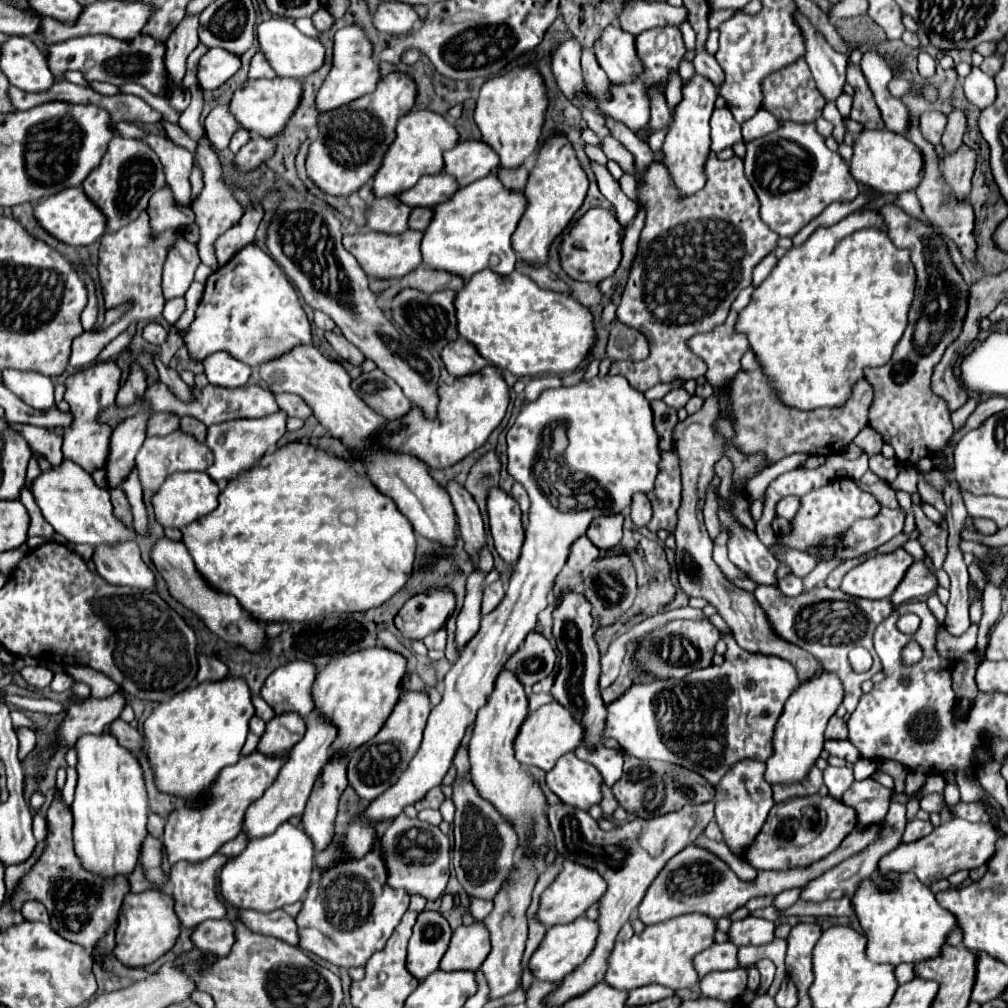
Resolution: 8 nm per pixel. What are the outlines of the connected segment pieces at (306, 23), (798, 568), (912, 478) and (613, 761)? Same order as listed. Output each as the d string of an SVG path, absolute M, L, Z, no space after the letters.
M310 18L297 19L294 24L304 35L316 39L319 38L320 33L317 33L317 31L315 31L315 27L311 25Z
M786 551L786 555L778 555L778 559L786 559L786 563L790 563L790 567L792 567L794 575L800 579L804 579L818 565L816 559L812 559L808 553L802 553L802 551Z
M904 465L902 471L898 473L898 479L894 483L890 483L894 489L902 489L906 493L916 493L916 485L918 485L918 471L912 465Z
M580 745L580 749L582 749L582 755L578 755L578 751L576 751L576 757L582 759L582 761L592 763L602 773L602 777L604 777L608 787L614 781L620 779L620 775L622 775L622 753L620 751L608 749L604 745L598 745L594 751L590 751L590 749L582 747L582 745Z

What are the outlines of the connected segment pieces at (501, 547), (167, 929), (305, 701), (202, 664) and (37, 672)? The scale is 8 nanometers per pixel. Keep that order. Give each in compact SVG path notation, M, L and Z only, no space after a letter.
M494 487L488 493L488 517L490 533L500 559L508 565L516 565L524 539L522 511L518 503L508 493Z
M148 889L144 893L128 893L118 915L114 957L126 967L146 967L172 949L180 933L180 921L174 913L174 901L162 891Z
M302 661L286 663L266 679L262 687L262 697L274 709L276 715L294 711L302 717L308 717L308 713L314 709L310 695L314 679L314 665Z
M200 655L198 657L198 675L196 679L202 683L202 681L220 681L228 675L228 667L218 661L218 659L212 659L208 655Z
M44 665L22 667L22 669L20 669L20 675L22 675L22 679L24 679L30 687L34 687L34 689L46 689L46 687L50 685L52 677L54 677L54 673L52 673L48 667L44 667Z

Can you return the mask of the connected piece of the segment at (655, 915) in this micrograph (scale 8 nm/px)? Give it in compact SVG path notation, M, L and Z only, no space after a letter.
M880 825L868 827L864 831L852 831L834 853L830 853L826 859L820 859L818 863L814 863L814 867L806 867L802 871L758 871L758 879L754 883L740 881L736 877L736 873L722 859L718 859L714 853L700 849L696 845L688 845L686 849L682 849L678 855L674 855L666 863L666 867L658 873L654 883L648 887L644 899L638 907L638 919L644 925L662 923L662 921L668 921L672 917L686 915L686 913L704 913L704 915L710 915L714 919L720 919L722 915L730 915L738 907L744 907L746 901L752 897L778 895L784 889L806 885L810 879L822 875L824 871L832 869L840 861L862 851L868 843L872 843L878 837L878 831L880 831Z

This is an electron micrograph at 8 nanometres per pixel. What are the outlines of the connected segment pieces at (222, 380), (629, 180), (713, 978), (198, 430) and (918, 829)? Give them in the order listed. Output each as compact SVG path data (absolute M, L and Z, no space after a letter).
M214 353L210 357L206 357L202 361L206 377L212 385L218 387L228 387L228 389L236 389L248 383L250 377L250 367L246 367L244 363L236 361L234 357L226 355L226 353Z
M624 173L624 175L619 180L620 187L624 193L630 197L633 201L638 203L638 196L637 196L637 181L635 177L631 174Z
M732 969L732 971L712 971L700 979L700 991L704 997L730 1001L740 997L746 989L748 973L746 969Z
M184 417L180 429L182 429L182 431L190 431L190 433L194 433L196 439L202 439L202 441L206 439L206 427L204 427L204 423L198 421L198 419L194 419L194 417Z
M914 819L914 821L910 821L908 825L906 825L906 831L904 831L904 841L908 843L908 841L916 841L916 839L920 839L920 837L924 837L924 835L930 835L932 833L932 829L934 829L934 825L930 823L930 821L920 821L920 819Z

